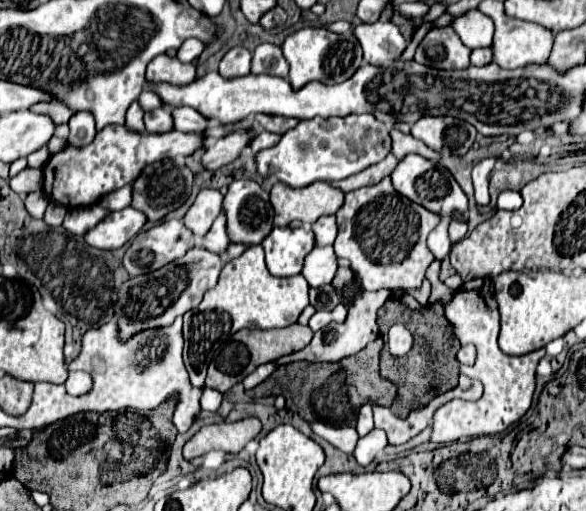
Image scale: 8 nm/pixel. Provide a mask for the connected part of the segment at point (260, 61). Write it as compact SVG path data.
M259 44L253 52L251 60L251 74L269 74L269 76L281 76L287 78L289 64L275 44Z

